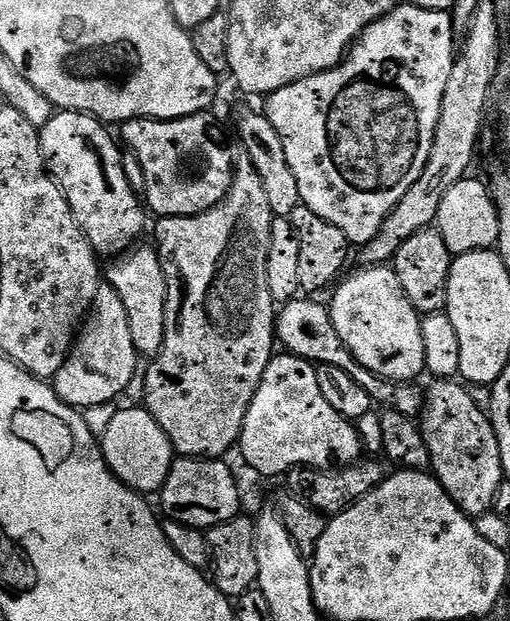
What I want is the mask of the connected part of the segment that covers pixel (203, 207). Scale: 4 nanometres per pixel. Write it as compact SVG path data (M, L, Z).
M202 111L190 117L176 117L174 121L138 119L126 121L120 126L120 140L127 149L129 144L129 149L137 156L141 173L145 176L144 200L152 212L153 209L157 212L158 218L194 217L214 209L228 195L235 176L235 153L228 149L229 141L225 138L225 129L213 115L212 112Z

